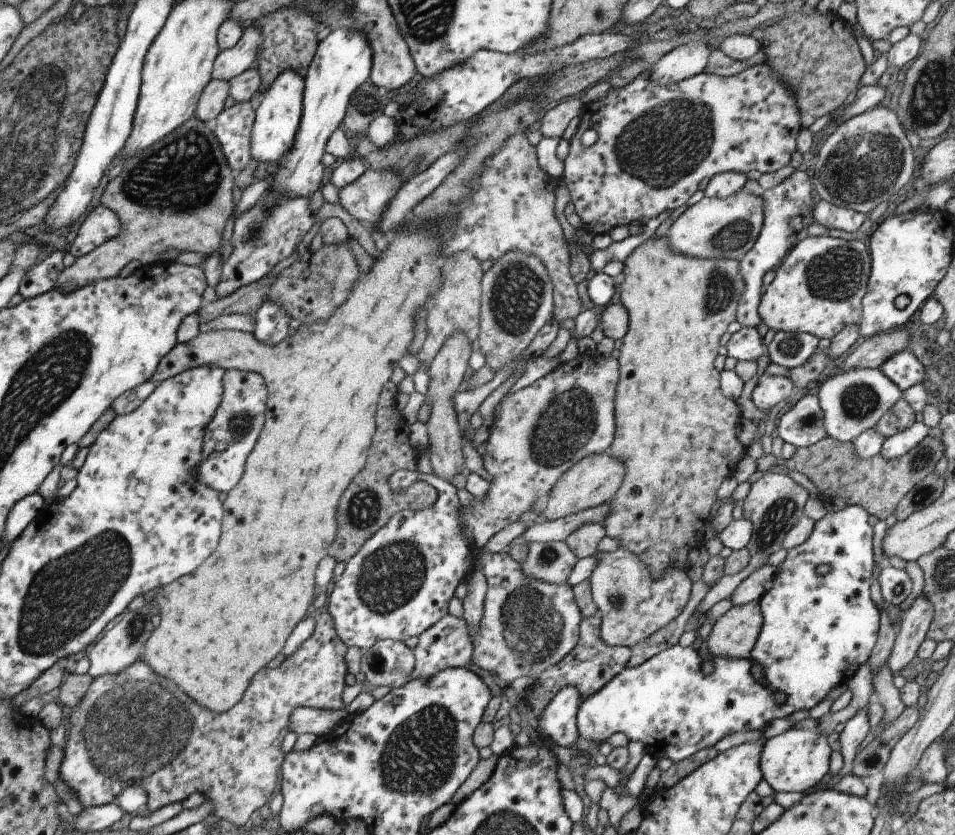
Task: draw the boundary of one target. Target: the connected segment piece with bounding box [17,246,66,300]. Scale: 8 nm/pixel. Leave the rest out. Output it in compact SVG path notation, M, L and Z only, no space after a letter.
M62 246L59 250L53 249L45 260L31 266L25 272L25 276L21 278L19 288L17 288L17 294L21 296L22 300L45 294L54 287L57 276L64 268L62 258L65 254L65 249L62 249Z

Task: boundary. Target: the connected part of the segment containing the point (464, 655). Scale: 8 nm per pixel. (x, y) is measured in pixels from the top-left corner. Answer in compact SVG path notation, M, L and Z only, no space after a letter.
M448 613L417 636L417 645L412 649L413 670L411 670L409 681L419 680L419 678L427 680L427 678L433 678L435 674L445 670L445 668L455 669L469 665L471 648L471 639L465 620Z

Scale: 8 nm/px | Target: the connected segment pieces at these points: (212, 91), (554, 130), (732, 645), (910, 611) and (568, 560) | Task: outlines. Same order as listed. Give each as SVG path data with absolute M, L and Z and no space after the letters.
M209 80L199 99L193 116L201 122L213 123L214 119L229 104L229 86L225 80Z
M567 97L567 100L560 100L550 110L541 113L538 118L541 136L560 138L569 121L580 114L582 105L581 100Z
M757 600L731 606L713 624L706 638L707 650L715 656L746 658L762 626Z
M921 592L901 616L899 632L895 636L895 642L886 663L892 675L899 674L901 668L905 668L916 656L915 652L926 638L931 620L931 602Z
M564 541L533 542L523 560L522 570L527 578L551 584L566 584L567 576L578 559Z

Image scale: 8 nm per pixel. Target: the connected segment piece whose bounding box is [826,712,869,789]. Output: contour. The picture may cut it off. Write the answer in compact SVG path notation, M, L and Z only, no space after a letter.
M857 712L849 718L847 722L837 731L839 734L839 744L841 744L841 756L843 756L843 766L838 774L832 776L826 785L826 789L830 789L833 784L841 780L843 776L847 776L851 769L853 758L857 753L857 746L865 740L865 736L869 734L869 724L865 720L865 712Z

